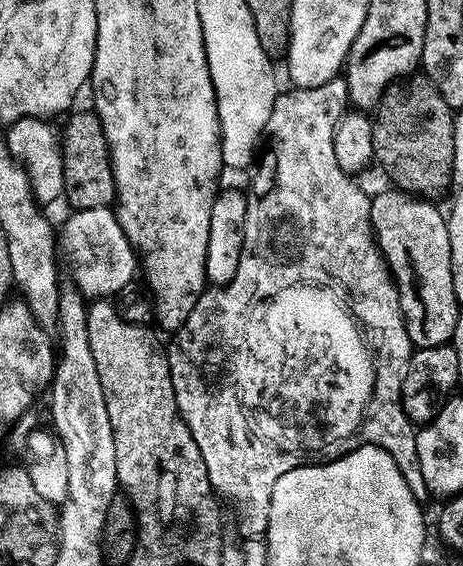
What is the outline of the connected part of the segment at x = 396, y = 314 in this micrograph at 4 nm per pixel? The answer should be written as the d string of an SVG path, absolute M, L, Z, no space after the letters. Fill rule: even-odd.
M341 77L318 87L298 87L289 89L286 95L285 92L278 94L263 136L265 160L262 161L261 168L257 172L255 170L252 172L251 182L247 188L245 236L235 275L231 277L229 283L210 286L201 294L195 309L191 309L191 317L187 317L189 327L187 329L180 327L172 336L173 344L168 344L167 347L171 381L177 394L179 419L188 431L196 454L200 456L205 451L203 449L205 445L201 441L203 437L207 439L207 429L209 431L221 429L223 447L219 441L217 447L207 445L209 449L225 449L227 443L227 451L233 451L233 459L249 459L249 473L265 473L273 477L274 481L279 481L283 473L296 467L322 462L321 451L329 451L329 447L333 447L333 443L337 443L341 435L349 435L349 431L353 431L353 423L357 423L357 415L361 415L361 403L365 403L365 395L371 395L369 369L371 369L371 381L379 371L377 367L402 367L406 370L409 357L415 350L413 344L409 342L409 334L405 328L397 285L393 282L389 264L381 254L378 241L373 236L373 226L369 220L370 196L362 193L354 176L348 175L339 165L339 160L335 158L335 129L338 121L345 114L348 103L349 87Z

